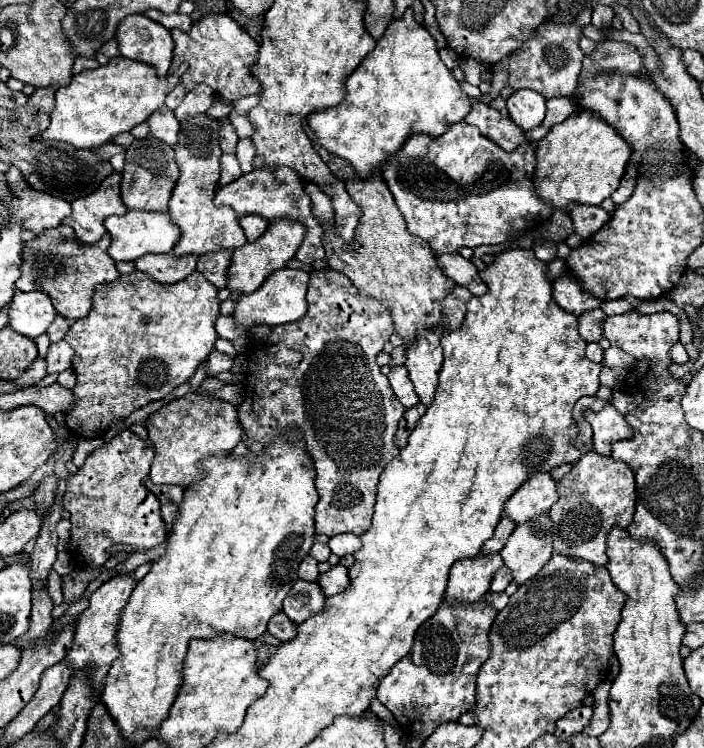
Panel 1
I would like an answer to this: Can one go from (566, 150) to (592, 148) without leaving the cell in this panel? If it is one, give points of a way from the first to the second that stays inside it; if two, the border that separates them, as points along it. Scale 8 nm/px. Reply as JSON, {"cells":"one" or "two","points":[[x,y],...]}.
{"cells":"one","points":[[589,146]]}

